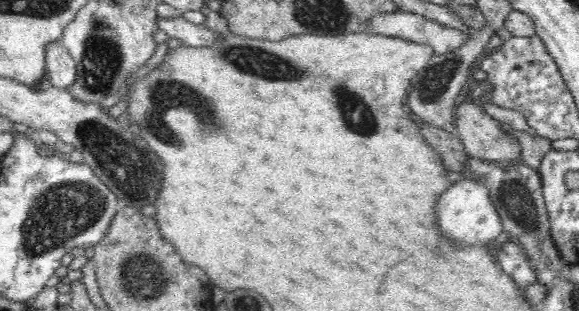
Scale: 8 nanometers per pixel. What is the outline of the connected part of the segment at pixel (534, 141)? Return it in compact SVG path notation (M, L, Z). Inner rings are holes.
M495 118L494 120L498 123L498 127L504 130L504 133L512 135L520 144L520 156L518 156L520 157L520 162L539 172L544 156L552 150L551 140L540 137L538 134L533 136L528 131L514 129L512 125L504 123L504 121Z

